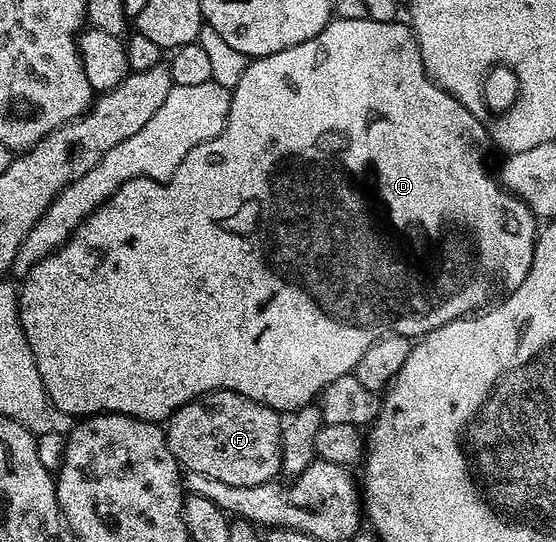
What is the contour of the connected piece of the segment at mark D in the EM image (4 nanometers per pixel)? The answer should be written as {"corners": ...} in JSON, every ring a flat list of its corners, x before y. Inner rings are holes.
{"corners":[[369,18,364,20,331,19,330,23,324,26,324,30,320,30,316,38,308,38,308,42,300,42,300,46,288,46,288,50,280,50,276,54,251,59,230,96,231,108,227,116,226,127,218,136,188,151,186,157,180,162,176,174,172,174,170,180,165,182,149,180,147,176,126,180,124,186,120,186,120,190,113,192,100,207,94,209,94,212,70,235,70,239,61,248,57,248,51,256,45,256,39,264,32,265,30,273,21,281,18,293,18,317,24,334,28,338,32,358,36,358,36,370,40,370,44,390,51,402,64,414,75,418,85,418,97,416,100,412,115,412,137,420,166,422,176,409,184,406,189,400,197,400,199,396,219,390,244,394,256,402,268,405,279,414,289,414,305,404,315,403,322,389,336,382,336,378,351,375,354,367,360,362,360,358,364,358,368,346,372,346,380,337,391,335,421,338,427,332,436,330,448,322,465,317,467,314,477,313,487,303,485,300,493,294,494,288,500,287,501,284,506,287,506,290,513,290,516,286,520,286,520,282,524,282,532,266,534,243,540,235,539,221,522,197,514,195,509,188,500,183,495,173,494,177,486,169,486,151,492,148,492,137,487,125,485,123,482,125,475,113,469,112,451,92,446,92,427,74,418,39,415,38,414,30,409,23,376,22]]}

